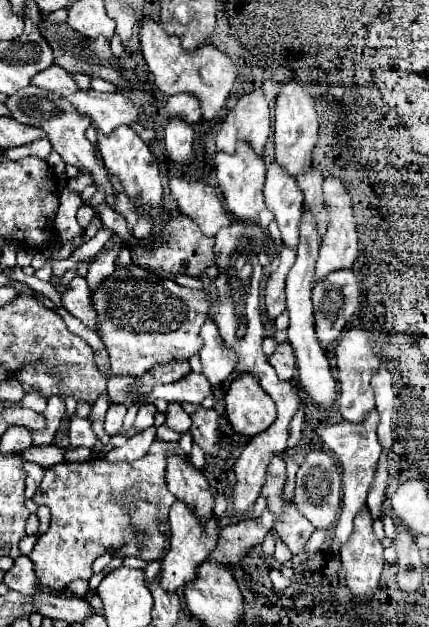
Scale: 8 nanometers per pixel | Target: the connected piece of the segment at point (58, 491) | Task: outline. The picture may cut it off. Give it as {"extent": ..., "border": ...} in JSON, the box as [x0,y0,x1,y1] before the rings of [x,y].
{"extent":[31,442,189,590],"border":[[[153,442],[149,452],[135,462],[107,462],[105,458],[91,458],[87,462],[61,462],[45,468],[43,482],[33,496],[35,504],[51,510],[51,526],[45,534],[37,536],[31,558],[39,582],[53,590],[63,590],[73,580],[89,580],[91,564],[105,552],[115,552],[117,556],[139,556],[145,562],[159,560],[169,550],[169,534],[161,532],[161,526],[169,524],[169,510],[175,502],[165,484],[167,458],[171,454],[189,458],[181,452],[177,442]]]}

